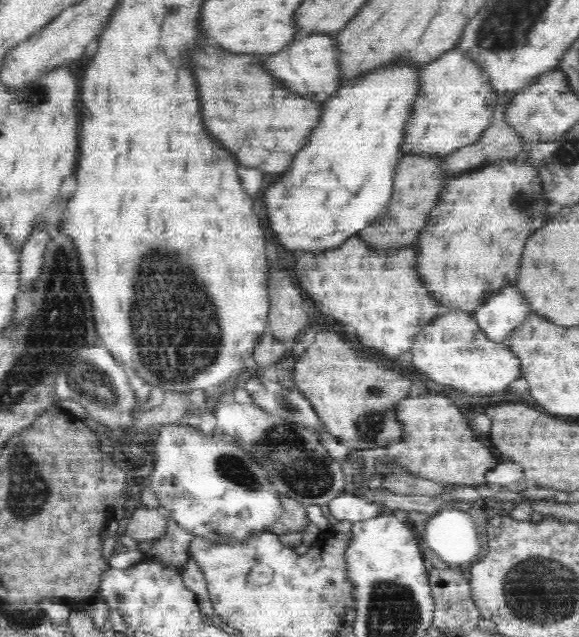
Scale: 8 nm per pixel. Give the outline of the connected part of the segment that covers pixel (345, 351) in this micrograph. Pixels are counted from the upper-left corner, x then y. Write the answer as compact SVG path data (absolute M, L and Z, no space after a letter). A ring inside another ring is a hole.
M321 331L315 337L315 343L307 348L307 351L299 357L295 365L295 383L297 387L307 395L313 409L325 423L327 431L337 440L349 447L351 451L371 450L389 446L403 437L403 424L395 419L395 407L397 401L405 399L411 391L411 379L385 369L383 365L371 361L369 357L363 357L359 351L355 351L349 343L341 339L335 331Z

